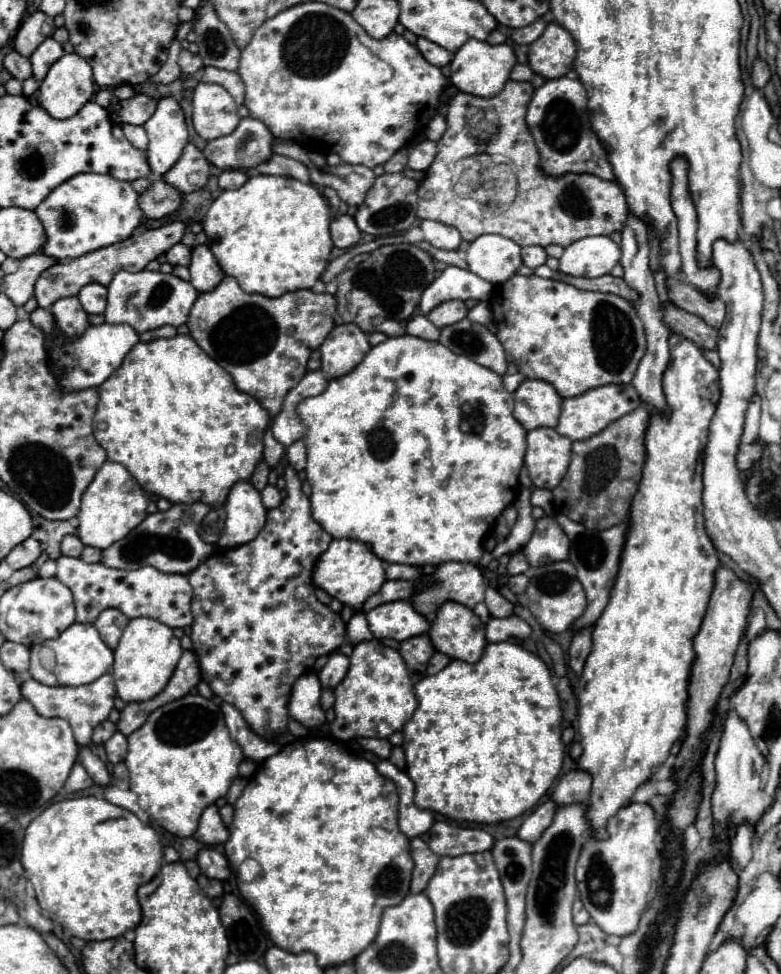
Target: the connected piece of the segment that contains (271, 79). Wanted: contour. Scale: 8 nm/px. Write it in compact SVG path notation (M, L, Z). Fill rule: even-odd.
M310 1L310 3L298 3L282 13L278 13L276 17L264 21L256 31L252 41L242 49L242 57L240 57L240 67L238 67L238 75L242 77L244 85L246 85L246 107L250 111L250 117L262 121L270 133L278 139L292 139L298 141L300 145L306 147L316 147L324 153L338 153L342 157L344 163L352 163L352 165L366 165L370 169L374 169L376 165L384 165L398 149L402 149L404 145L408 145L416 133L424 131L424 127L428 125L428 121L442 109L440 103L440 95L444 91L444 87L448 87L448 79L442 75L442 71L434 65L430 65L420 51L410 45L402 35L398 33L390 33L384 39L374 39L370 37L354 19L350 13L336 9L332 5L326 3L318 3L318 1Z

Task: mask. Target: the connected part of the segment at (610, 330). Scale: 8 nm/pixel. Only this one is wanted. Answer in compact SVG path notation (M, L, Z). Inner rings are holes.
M514 275L510 281L500 285L498 295L492 301L492 311L498 325L496 335L506 349L508 361L516 363L524 377L550 381L564 399L608 383L630 383L646 351L644 327L634 313L634 305L612 293L578 291L558 279L542 279L538 275Z

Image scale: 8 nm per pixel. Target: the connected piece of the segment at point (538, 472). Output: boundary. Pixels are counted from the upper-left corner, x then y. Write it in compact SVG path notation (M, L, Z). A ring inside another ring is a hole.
M540 427L528 431L526 469L534 487L554 489L566 475L572 453L572 441L556 433L556 429Z

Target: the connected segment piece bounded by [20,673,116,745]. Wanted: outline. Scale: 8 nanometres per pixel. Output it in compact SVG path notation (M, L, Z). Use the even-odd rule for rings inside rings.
M110 673L102 675L94 683L80 685L80 687L48 687L38 683L36 679L28 679L20 685L22 697L34 705L34 709L42 717L60 717L66 719L74 731L74 739L78 745L90 745L92 731L108 719L108 713L114 707L114 697L116 697L116 685L114 677Z

